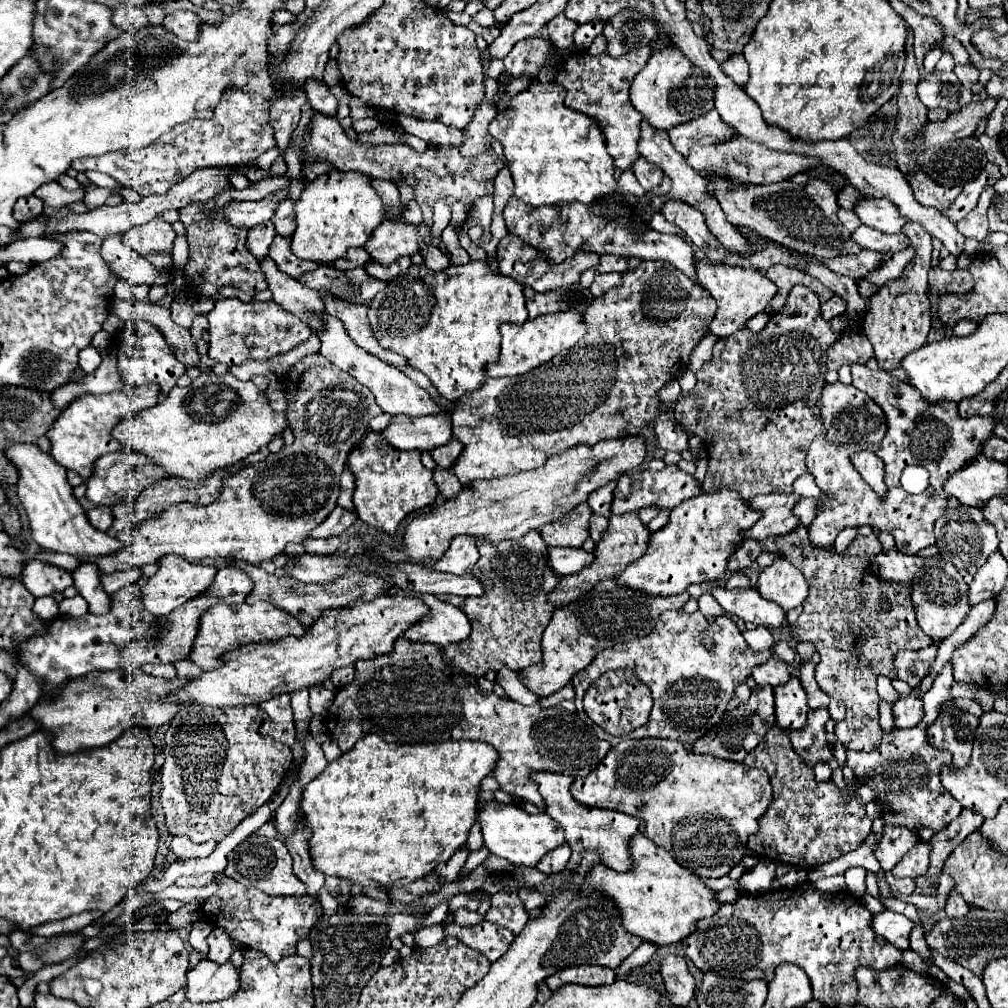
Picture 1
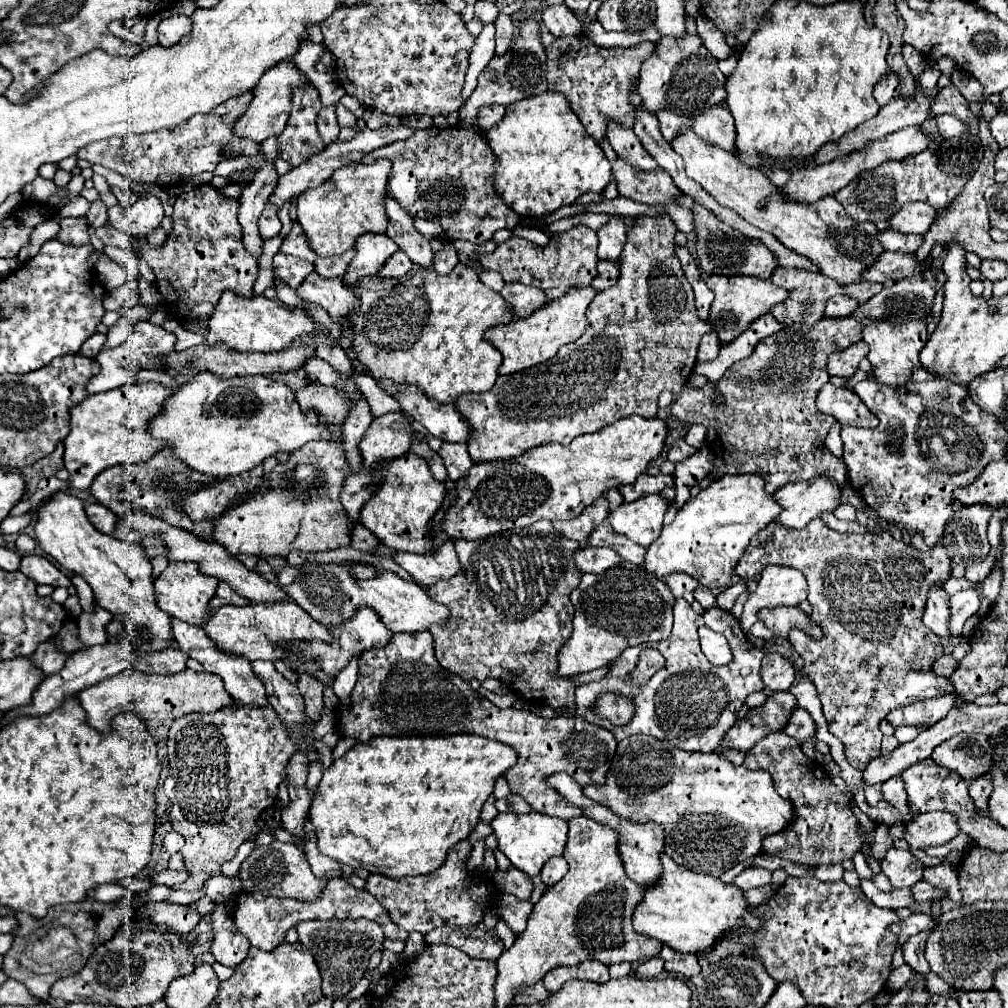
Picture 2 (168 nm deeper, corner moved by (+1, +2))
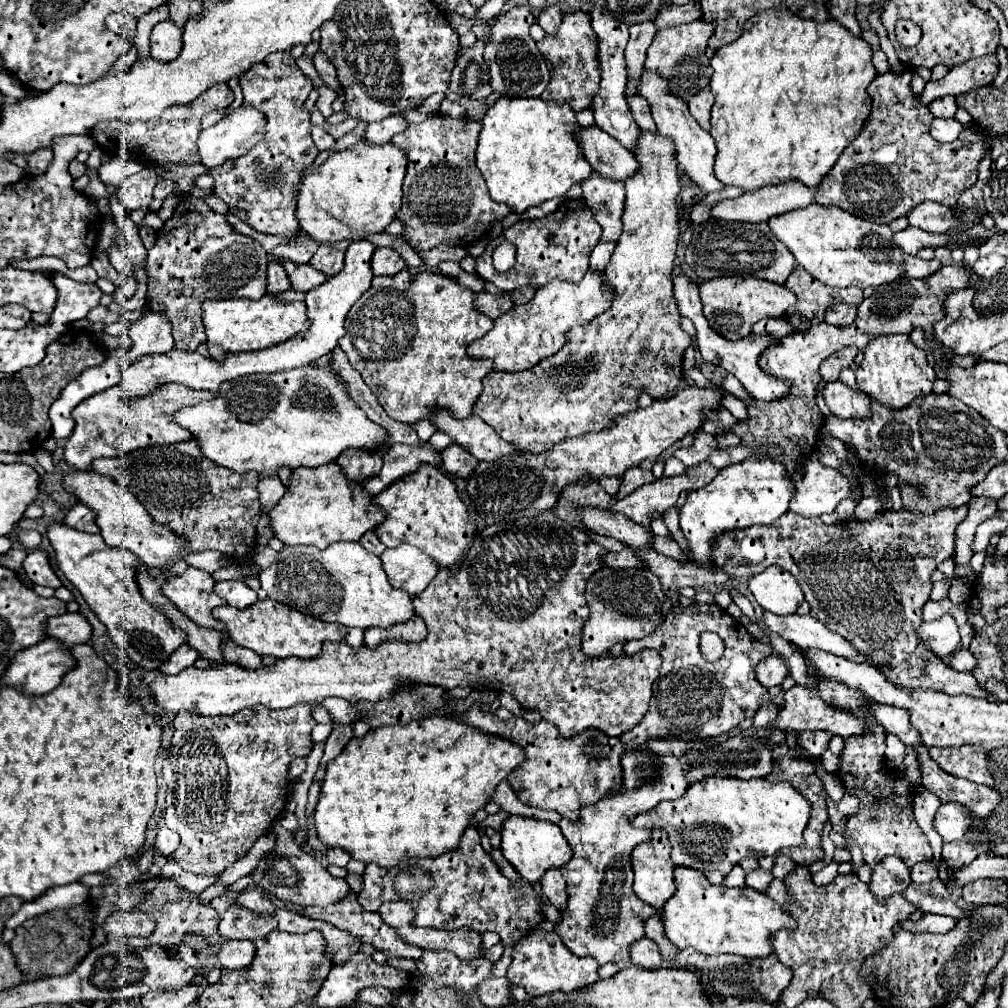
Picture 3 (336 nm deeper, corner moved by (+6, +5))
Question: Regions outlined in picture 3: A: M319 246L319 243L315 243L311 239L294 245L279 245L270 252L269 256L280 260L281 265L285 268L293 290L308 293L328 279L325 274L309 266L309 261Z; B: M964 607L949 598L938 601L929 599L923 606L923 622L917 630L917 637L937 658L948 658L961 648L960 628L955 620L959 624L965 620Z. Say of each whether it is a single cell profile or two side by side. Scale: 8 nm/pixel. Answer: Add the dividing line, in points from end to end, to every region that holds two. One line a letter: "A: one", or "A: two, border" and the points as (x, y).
A: two, border (280, 260), (287, 259), (297, 263), (308, 263)
B: two, border (955, 619), (949, 614), (945, 614), (937, 619), (923, 621)

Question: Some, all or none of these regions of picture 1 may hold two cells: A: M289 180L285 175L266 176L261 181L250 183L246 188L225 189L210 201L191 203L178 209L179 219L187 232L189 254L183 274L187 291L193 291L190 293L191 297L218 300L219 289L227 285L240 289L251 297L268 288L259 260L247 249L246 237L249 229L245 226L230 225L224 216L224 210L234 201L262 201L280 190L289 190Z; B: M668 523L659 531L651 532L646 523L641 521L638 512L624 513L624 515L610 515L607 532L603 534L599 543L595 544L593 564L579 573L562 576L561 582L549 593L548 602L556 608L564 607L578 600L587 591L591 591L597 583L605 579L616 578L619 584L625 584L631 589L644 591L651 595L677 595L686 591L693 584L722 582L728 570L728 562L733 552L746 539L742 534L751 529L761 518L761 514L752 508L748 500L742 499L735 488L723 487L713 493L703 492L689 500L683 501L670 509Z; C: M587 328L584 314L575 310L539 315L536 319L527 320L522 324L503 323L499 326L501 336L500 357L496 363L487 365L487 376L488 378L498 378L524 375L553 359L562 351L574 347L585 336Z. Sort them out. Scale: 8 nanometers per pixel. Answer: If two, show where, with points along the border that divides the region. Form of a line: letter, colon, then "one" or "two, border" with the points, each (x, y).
A: one
B: two, border (652, 533), (648, 538), (645, 552), (637, 560), (633, 560), (616, 578)
C: one

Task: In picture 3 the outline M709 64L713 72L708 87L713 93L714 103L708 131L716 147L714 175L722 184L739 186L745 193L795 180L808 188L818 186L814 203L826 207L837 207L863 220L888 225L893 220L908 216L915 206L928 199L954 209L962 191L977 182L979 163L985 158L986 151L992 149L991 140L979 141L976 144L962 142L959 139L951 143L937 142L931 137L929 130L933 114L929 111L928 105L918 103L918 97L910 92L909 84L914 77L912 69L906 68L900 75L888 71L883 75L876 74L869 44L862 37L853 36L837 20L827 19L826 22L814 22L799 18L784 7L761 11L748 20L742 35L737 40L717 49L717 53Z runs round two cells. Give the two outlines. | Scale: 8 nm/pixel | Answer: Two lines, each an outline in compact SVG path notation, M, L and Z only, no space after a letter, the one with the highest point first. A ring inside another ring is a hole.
M777 7L759 12L746 23L743 33L737 40L717 49L713 59L709 61L713 70L710 84L714 103L711 112L709 134L713 137L716 147L714 157L714 175L717 181L727 186L739 186L743 192L754 192L760 188L787 183L790 180L801 182L808 188L818 186L829 175L831 168L837 162L838 156L848 148L849 144L860 136L864 126L868 123L871 112L869 84L878 74L872 64L872 53L869 44L849 30L841 26L837 20L827 19L826 22L814 22L799 18L784 7Z
M908 68L900 75L887 71L883 75L877 75L869 84L871 112L868 123L860 136L838 156L829 175L820 182L815 191L814 203L837 207L863 220L888 225L893 220L908 216L915 206L928 199L954 209L962 191L977 182L979 163L985 158L986 151L992 149L992 141L979 141L976 144L959 139L951 143L937 142L929 130L933 114L928 105L918 103L918 97L910 92L912 77L913 71Z

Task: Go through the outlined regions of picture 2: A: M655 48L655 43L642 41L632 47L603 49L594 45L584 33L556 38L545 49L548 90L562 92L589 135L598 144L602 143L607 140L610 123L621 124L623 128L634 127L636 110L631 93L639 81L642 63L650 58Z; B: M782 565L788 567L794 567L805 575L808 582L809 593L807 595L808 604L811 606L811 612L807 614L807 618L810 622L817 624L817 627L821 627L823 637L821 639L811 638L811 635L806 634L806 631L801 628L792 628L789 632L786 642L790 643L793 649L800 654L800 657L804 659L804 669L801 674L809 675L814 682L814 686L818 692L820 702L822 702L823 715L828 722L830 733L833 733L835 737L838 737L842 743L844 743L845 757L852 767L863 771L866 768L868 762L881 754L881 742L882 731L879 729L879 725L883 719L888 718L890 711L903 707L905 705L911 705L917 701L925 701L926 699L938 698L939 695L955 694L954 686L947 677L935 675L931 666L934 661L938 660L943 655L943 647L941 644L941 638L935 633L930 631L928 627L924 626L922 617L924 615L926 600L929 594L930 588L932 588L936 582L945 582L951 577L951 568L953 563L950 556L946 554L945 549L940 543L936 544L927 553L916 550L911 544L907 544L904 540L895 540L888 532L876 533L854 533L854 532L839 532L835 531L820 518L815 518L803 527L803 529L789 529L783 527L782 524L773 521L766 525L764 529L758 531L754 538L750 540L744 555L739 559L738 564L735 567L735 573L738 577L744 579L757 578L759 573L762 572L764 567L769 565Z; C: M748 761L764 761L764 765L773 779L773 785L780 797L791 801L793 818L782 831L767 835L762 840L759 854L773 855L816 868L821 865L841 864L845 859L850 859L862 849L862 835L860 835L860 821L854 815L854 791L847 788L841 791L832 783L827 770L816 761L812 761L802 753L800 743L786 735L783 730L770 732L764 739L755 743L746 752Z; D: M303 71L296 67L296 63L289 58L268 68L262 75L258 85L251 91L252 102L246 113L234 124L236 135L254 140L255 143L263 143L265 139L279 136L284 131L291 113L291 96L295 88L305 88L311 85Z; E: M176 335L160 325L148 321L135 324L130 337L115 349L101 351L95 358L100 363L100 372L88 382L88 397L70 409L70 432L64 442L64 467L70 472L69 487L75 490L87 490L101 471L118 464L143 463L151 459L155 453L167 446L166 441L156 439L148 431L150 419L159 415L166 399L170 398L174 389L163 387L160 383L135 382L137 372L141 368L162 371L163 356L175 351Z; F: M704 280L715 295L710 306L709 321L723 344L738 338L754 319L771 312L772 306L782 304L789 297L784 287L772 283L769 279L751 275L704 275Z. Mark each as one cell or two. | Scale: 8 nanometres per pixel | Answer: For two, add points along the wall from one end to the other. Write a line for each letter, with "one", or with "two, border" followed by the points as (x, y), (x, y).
A: one
B: one
C: one
D: one
E: two, border (134, 382), (111, 388), (89, 394)
F: one

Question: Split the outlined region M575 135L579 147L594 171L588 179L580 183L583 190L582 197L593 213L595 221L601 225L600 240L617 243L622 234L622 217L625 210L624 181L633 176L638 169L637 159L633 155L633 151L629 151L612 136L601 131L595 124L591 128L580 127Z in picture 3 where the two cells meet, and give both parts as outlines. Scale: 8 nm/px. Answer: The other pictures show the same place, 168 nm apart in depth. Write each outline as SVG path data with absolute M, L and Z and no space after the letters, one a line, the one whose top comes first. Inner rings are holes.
M595 124L591 128L580 127L575 135L593 171L605 176L605 179L624 183L638 169L633 151L629 151Z
M594 171L581 183L582 197L602 228L601 239L616 242L622 234L622 217L625 210L626 189L624 183L605 179Z

